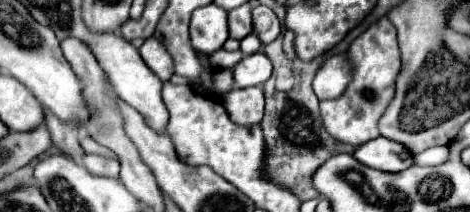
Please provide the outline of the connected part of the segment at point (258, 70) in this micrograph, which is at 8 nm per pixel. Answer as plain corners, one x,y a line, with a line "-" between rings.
263,52
243,56
243,60
233,66
233,80
235,80
233,86
237,88
259,86
269,76
271,76
271,60

